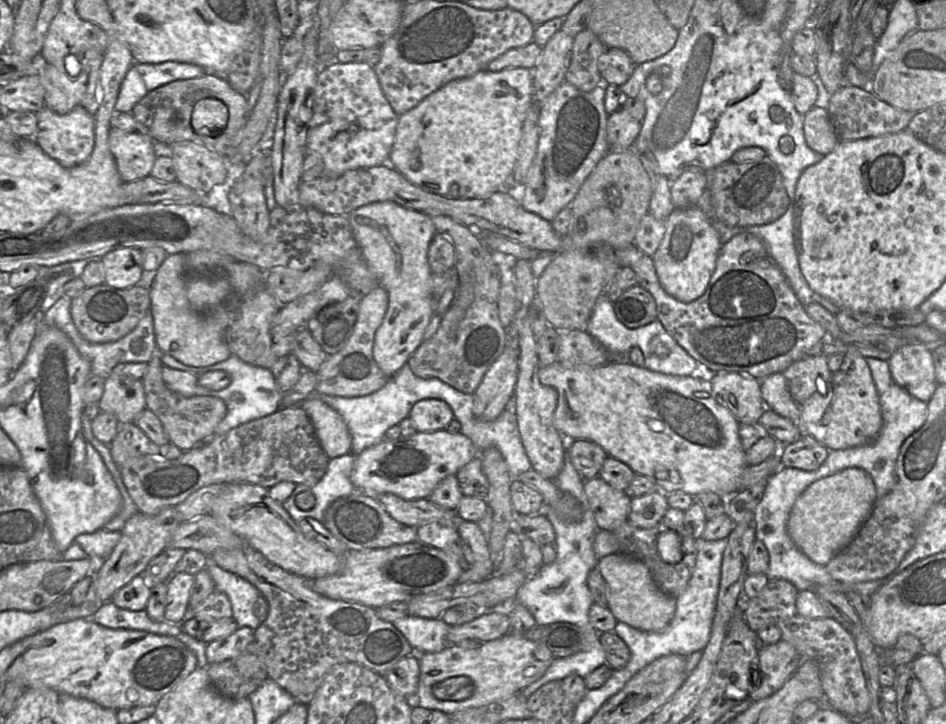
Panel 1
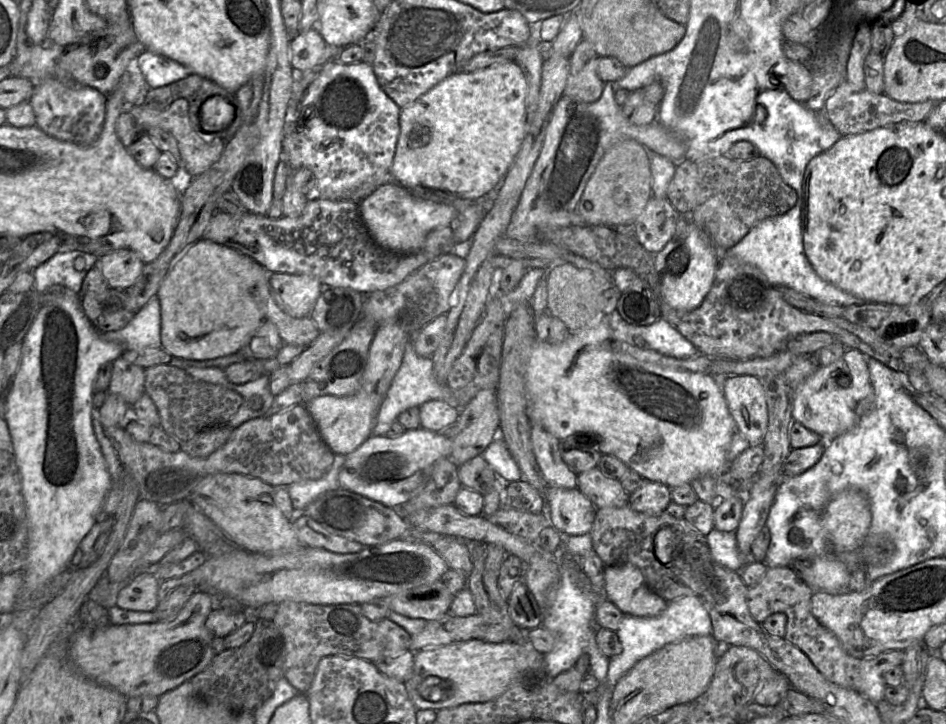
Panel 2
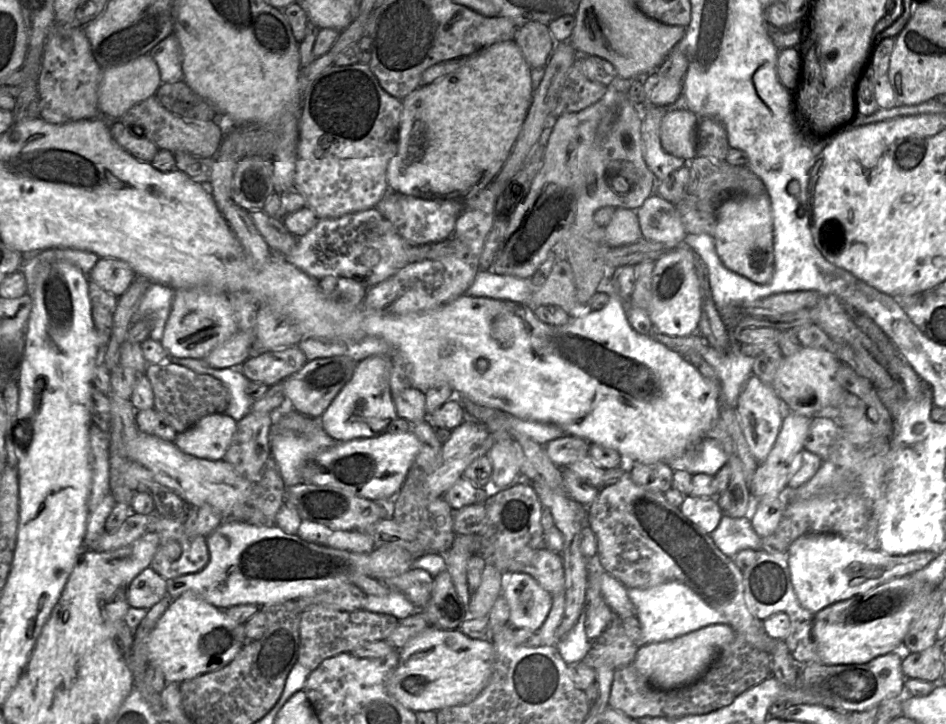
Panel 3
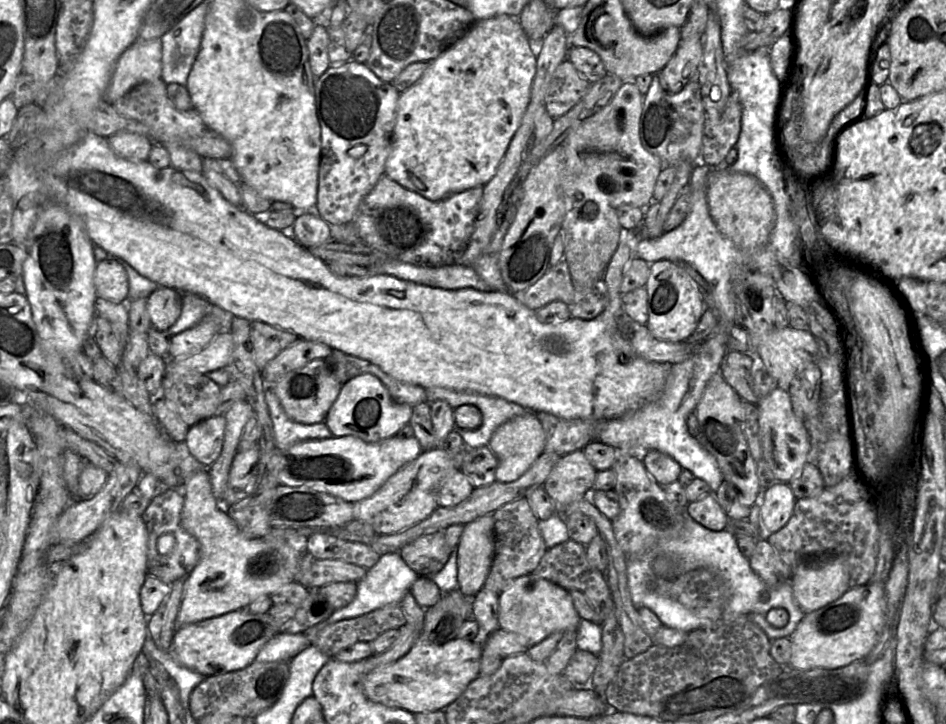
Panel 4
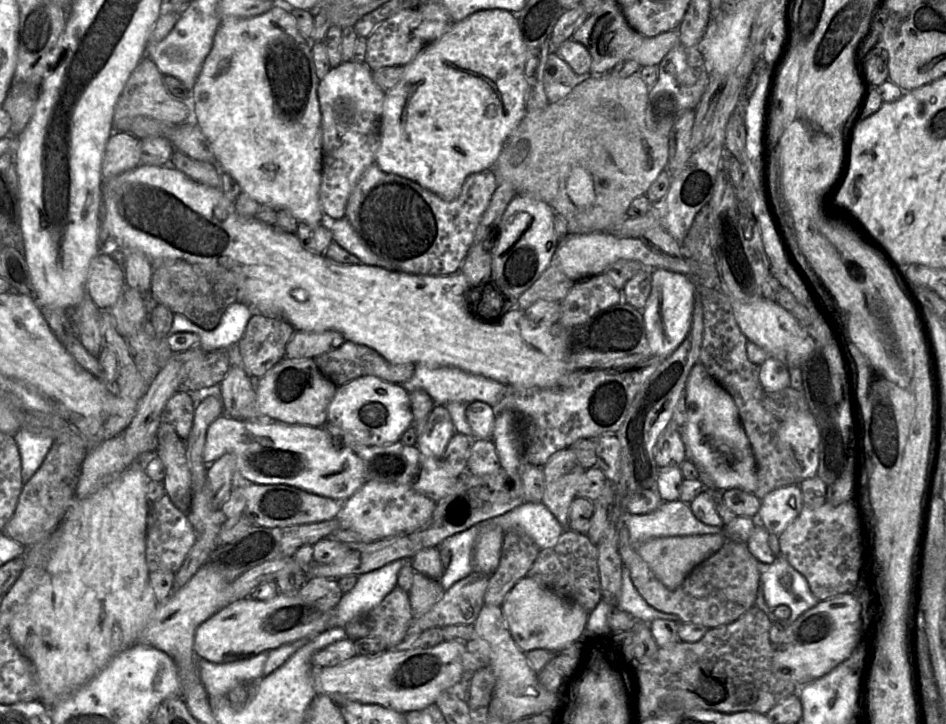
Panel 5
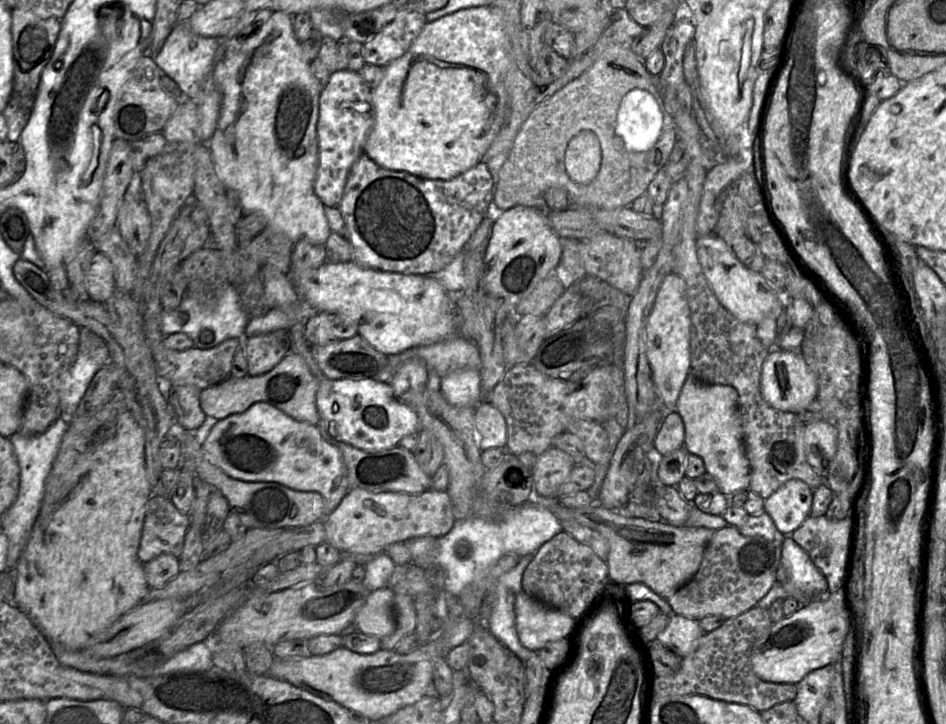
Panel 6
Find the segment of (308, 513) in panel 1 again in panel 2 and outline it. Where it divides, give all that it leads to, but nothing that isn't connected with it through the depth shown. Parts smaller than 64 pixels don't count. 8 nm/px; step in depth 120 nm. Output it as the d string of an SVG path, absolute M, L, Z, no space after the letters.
M335 455L329 472L322 478L300 481L286 487L295 511L295 519L301 516L307 505L320 494L340 488L338 476L345 462L345 456L346 455Z

